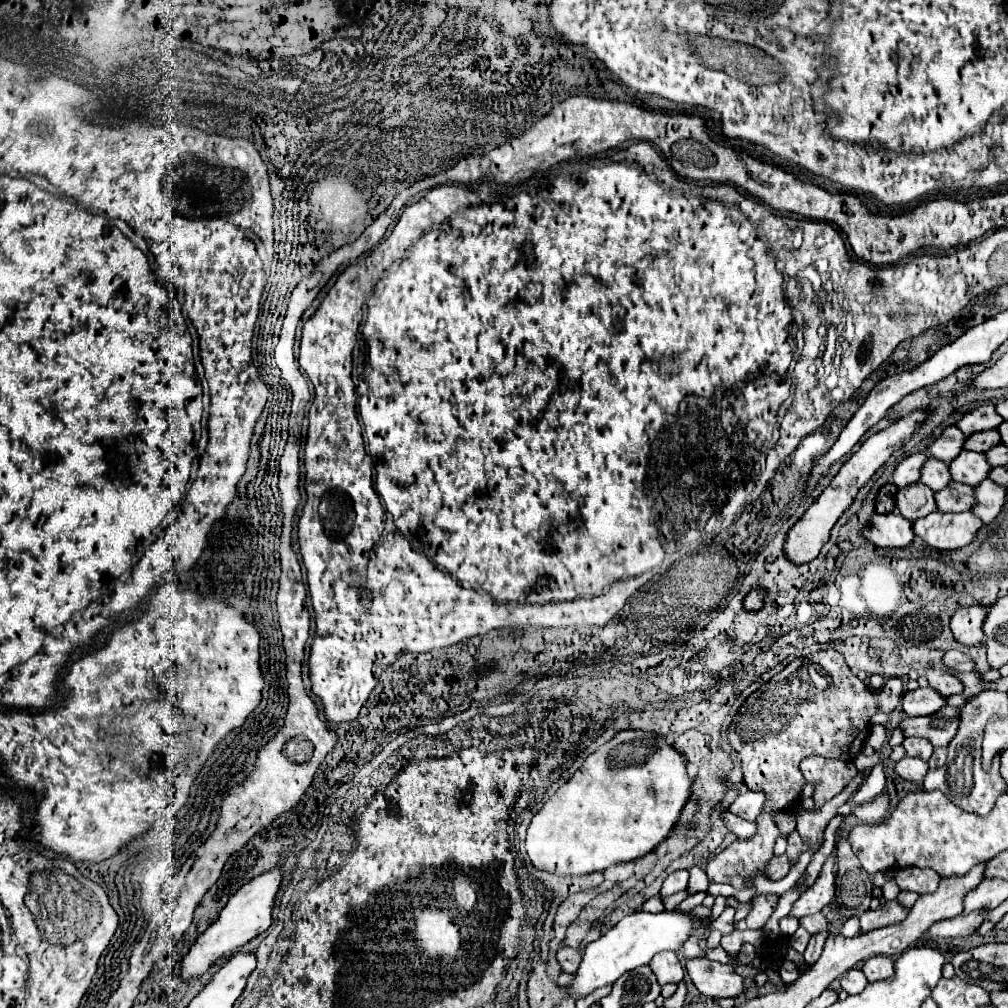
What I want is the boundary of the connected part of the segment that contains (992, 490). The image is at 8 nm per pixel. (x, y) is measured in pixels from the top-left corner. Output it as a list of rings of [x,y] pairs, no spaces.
[[[985,478],[979,486],[975,486],[975,506],[971,508],[971,512],[985,524],[989,524],[991,520],[995,520],[995,516],[999,514],[999,510],[1005,504],[1005,496],[1007,490],[999,484],[993,484],[989,478]]]

